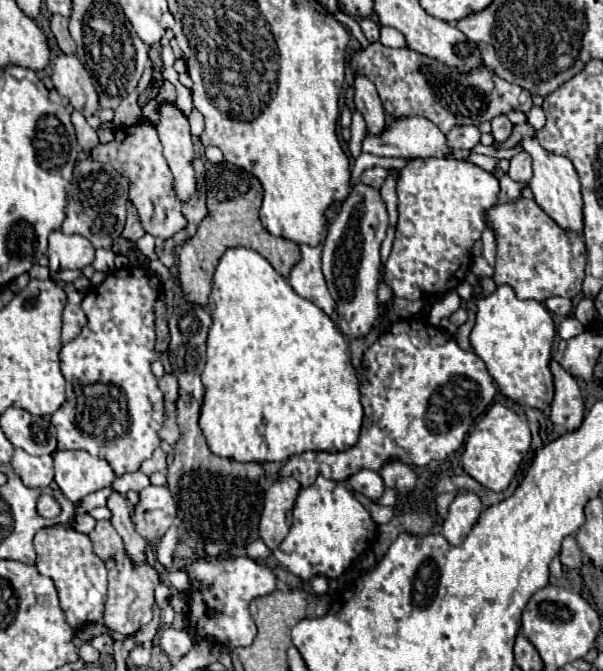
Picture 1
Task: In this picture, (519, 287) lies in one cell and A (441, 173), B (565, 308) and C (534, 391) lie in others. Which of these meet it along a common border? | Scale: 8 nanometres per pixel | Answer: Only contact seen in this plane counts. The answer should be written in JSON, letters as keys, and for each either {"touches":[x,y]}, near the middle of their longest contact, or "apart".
{"A":{"touches":[486,214]},"B":{"touches":[560,296]},"C":{"touches":[517,296]}}

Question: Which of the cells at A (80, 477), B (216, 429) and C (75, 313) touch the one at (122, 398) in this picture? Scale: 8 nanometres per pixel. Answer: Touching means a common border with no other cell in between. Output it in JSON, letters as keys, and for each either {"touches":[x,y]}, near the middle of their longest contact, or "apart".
{"A":{"touches":[93,456]},"B":"apart","C":{"touches":[85,323]}}

